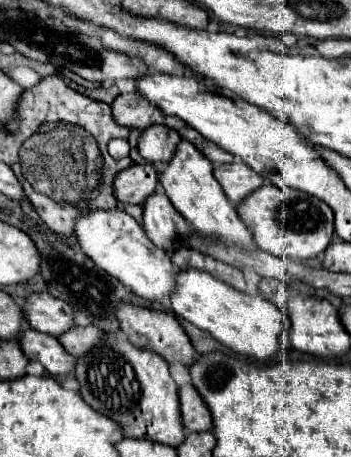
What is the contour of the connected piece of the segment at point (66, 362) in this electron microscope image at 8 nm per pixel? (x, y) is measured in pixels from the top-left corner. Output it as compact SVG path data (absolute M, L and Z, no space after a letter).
M27 329L25 335L21 335L19 345L23 347L23 353L31 361L39 361L53 377L69 375L75 369L77 357L67 355L67 351L63 351L61 343L51 335L39 333L35 329Z

